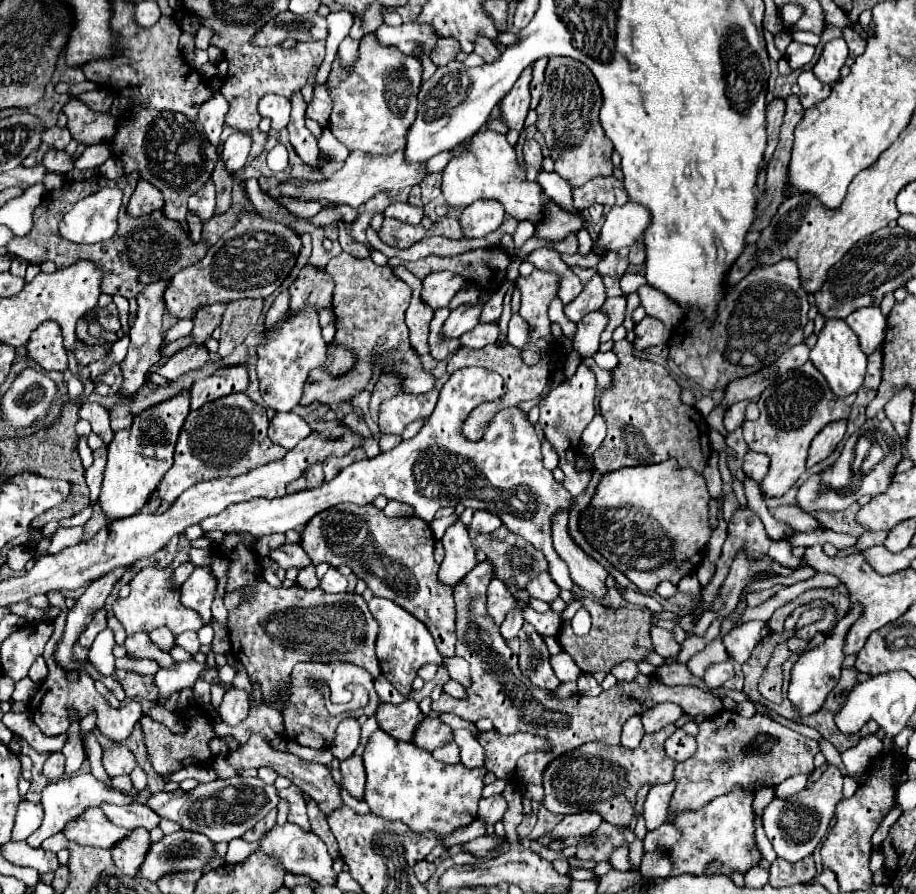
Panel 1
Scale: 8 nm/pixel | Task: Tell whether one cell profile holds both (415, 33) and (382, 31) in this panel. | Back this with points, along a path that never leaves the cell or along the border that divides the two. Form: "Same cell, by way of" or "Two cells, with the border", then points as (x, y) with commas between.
Same cell, by way of (383, 32)

